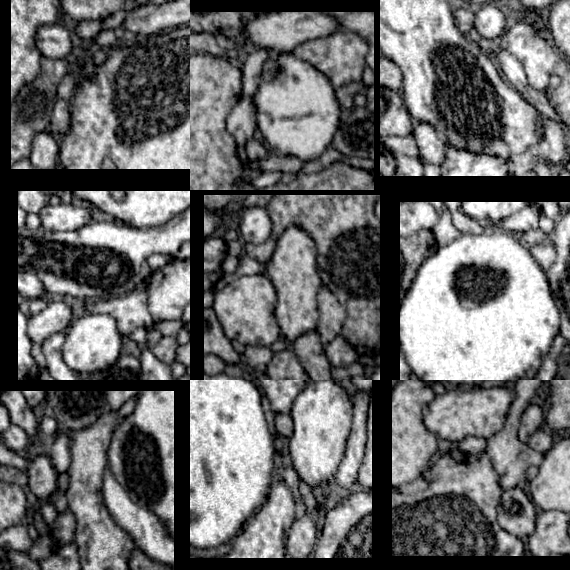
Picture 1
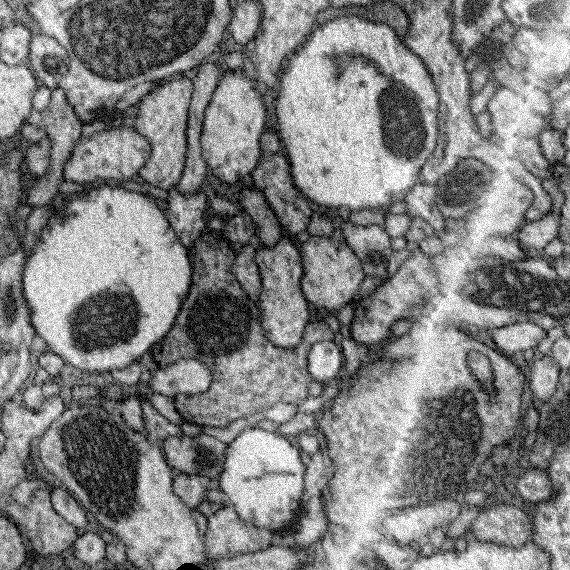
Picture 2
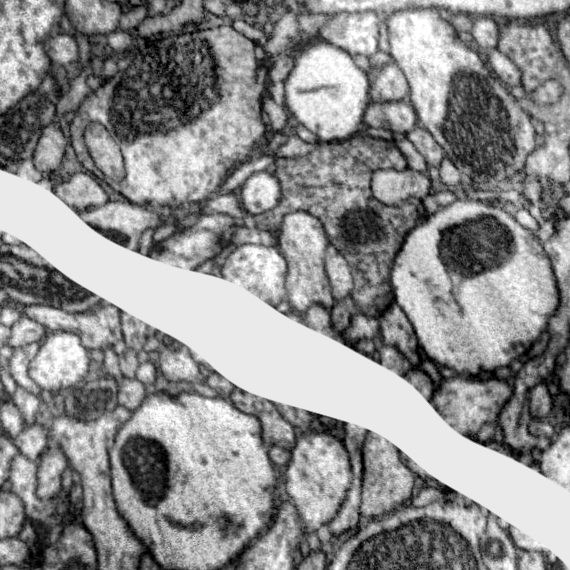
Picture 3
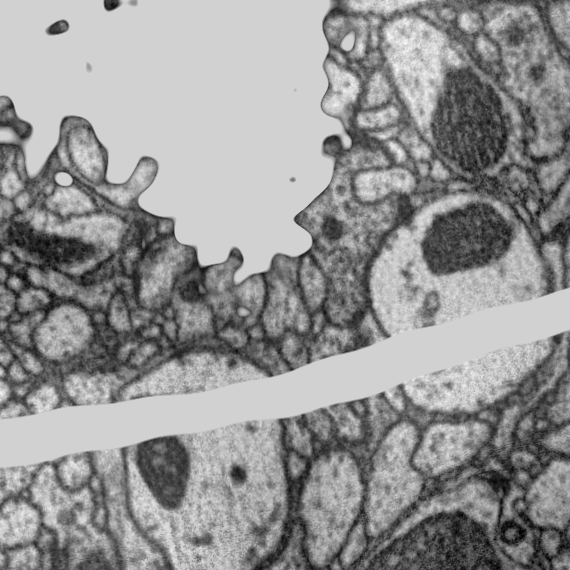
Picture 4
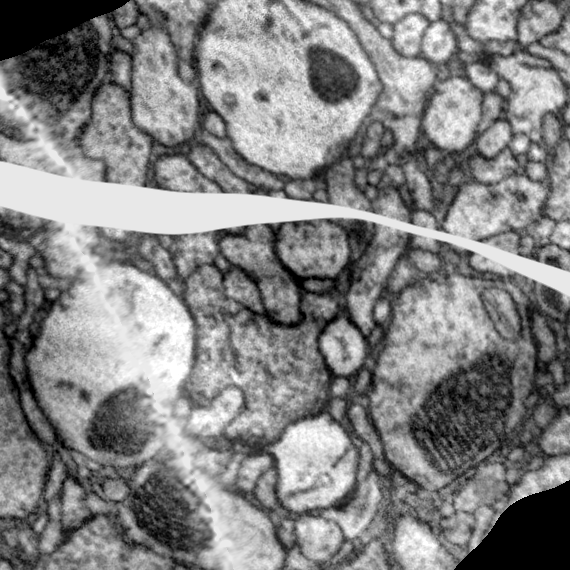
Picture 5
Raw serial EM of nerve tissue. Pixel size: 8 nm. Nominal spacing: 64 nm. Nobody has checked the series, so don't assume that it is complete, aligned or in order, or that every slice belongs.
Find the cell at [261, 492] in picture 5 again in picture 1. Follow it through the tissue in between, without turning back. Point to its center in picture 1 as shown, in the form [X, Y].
[386, 73]

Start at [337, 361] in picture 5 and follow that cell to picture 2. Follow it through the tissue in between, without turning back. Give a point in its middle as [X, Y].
[324, 358]

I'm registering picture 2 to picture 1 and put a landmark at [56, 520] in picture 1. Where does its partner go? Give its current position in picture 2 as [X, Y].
[484, 62]

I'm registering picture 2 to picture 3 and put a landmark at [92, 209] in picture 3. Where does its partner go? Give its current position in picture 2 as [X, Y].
[498, 321]

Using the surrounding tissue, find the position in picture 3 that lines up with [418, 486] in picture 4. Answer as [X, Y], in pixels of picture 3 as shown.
[407, 485]

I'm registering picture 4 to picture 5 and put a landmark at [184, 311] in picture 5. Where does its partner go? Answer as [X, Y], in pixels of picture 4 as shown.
[372, 286]

